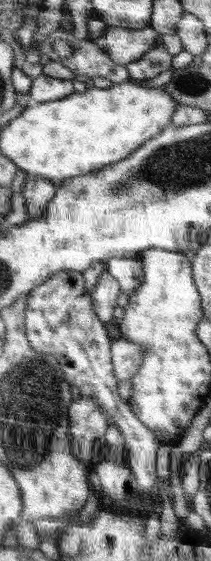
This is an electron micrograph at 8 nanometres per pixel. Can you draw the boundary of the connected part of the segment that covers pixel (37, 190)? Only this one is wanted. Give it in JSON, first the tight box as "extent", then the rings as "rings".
{"extent":[21,175,57,220],"rings":[[[28,175],[21,194],[25,200],[25,210],[30,220],[41,218],[55,197],[57,188],[45,177]]]}

